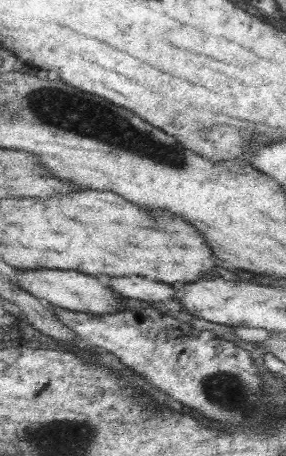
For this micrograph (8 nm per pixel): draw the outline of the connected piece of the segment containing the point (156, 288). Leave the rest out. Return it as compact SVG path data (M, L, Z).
M139 276L109 278L109 286L124 298L136 298L137 300L154 301L160 304L177 296L175 288L171 288L167 284L151 282L147 278L139 278Z

